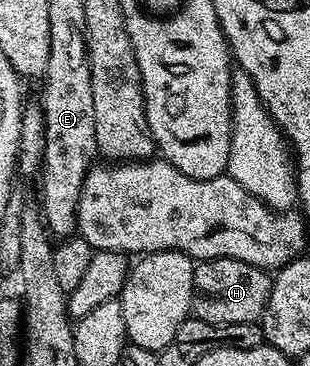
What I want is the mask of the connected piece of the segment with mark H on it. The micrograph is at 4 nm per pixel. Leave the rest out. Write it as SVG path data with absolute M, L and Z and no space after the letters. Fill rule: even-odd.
M237 258L198 261L193 274L193 298L191 299L194 319L217 326L260 323L265 306L269 302L272 279L270 271L249 266L249 262L241 262Z

